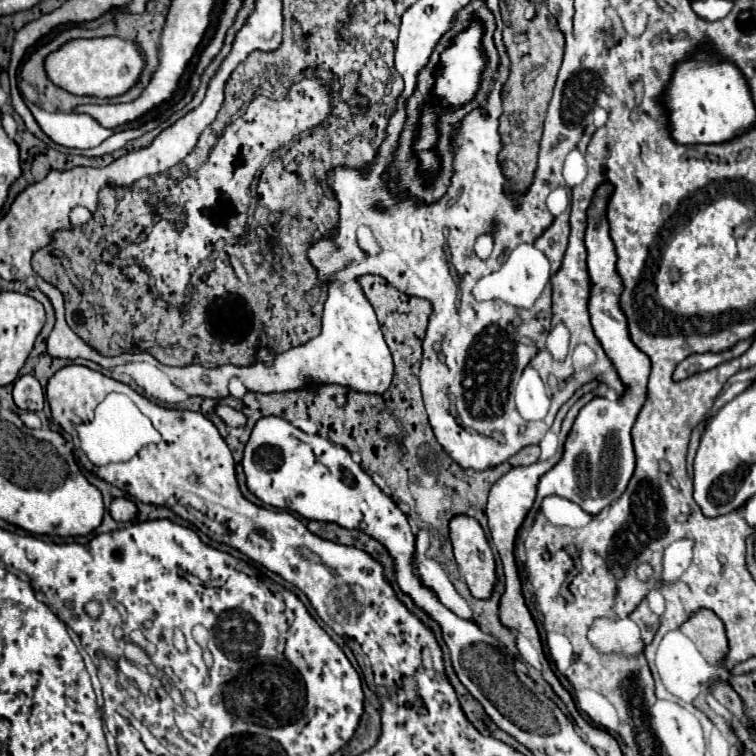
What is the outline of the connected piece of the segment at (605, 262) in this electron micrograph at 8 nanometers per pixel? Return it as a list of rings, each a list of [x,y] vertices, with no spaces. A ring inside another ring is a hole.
[[[610,181],[600,183],[588,207],[588,227],[584,237],[588,249],[588,273],[592,283],[588,309],[590,309],[590,321],[594,333],[602,343],[606,355],[610,357],[612,365],[616,367],[616,373],[624,385],[624,393],[616,401],[608,401],[606,397],[594,397],[590,403],[586,403],[580,409],[564,443],[562,459],[548,473],[542,475],[538,483],[538,497],[536,497],[536,499],[544,499],[546,495],[560,495],[574,501],[590,515],[600,513],[604,507],[616,501],[626,491],[628,481],[632,479],[636,467],[636,455],[634,455],[630,431],[648,397],[648,377],[652,367],[648,355],[634,345],[628,331],[628,319],[620,305],[620,295],[624,285],[616,269],[618,255],[616,255],[614,241],[610,237],[610,223],[606,217],[606,209],[612,193],[614,193],[614,185]]]

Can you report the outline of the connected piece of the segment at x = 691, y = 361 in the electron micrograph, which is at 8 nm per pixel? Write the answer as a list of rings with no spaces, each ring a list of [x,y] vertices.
[[[746,339],[746,341],[740,341],[736,347],[732,347],[732,349],[728,349],[728,351],[722,351],[722,353],[692,355],[692,357],[684,359],[684,361],[676,367],[672,379],[674,379],[674,381],[688,379],[688,377],[692,377],[692,375],[696,375],[696,373],[702,373],[702,371],[708,371],[708,369],[712,369],[712,367],[716,367],[716,365],[720,365],[720,363],[724,363],[724,361],[730,361],[730,359],[734,359],[734,357],[740,357],[740,355],[750,347],[750,343],[752,343],[752,339]]]

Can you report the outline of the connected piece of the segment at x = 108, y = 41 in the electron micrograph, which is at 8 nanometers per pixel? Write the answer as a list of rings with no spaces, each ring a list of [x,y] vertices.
[[[102,37],[102,39],[84,39],[68,41],[62,49],[48,55],[46,73],[50,81],[74,95],[92,95],[92,97],[118,97],[130,91],[146,67],[146,57],[142,47],[136,41],[122,37]]]

